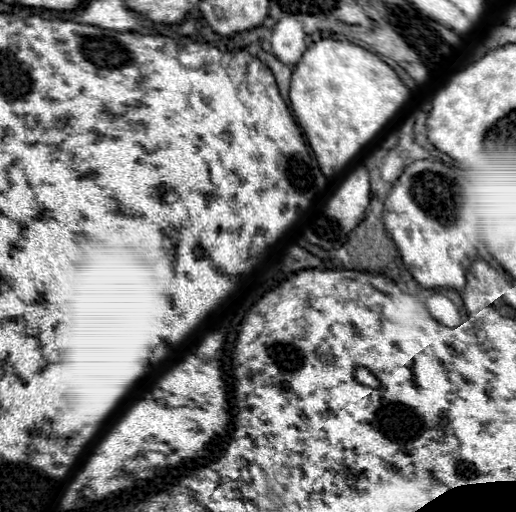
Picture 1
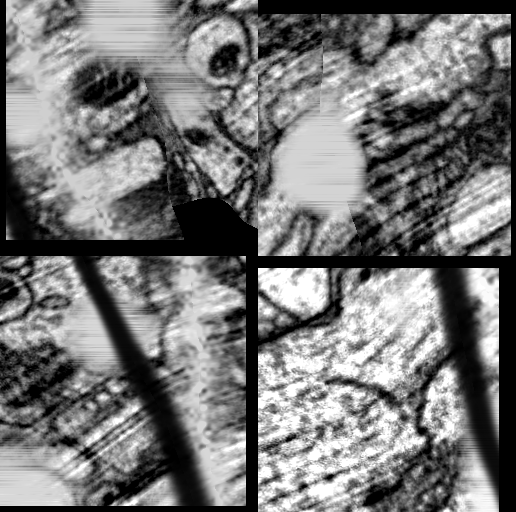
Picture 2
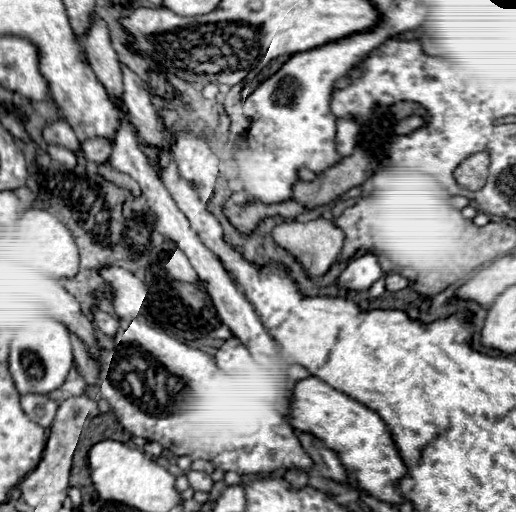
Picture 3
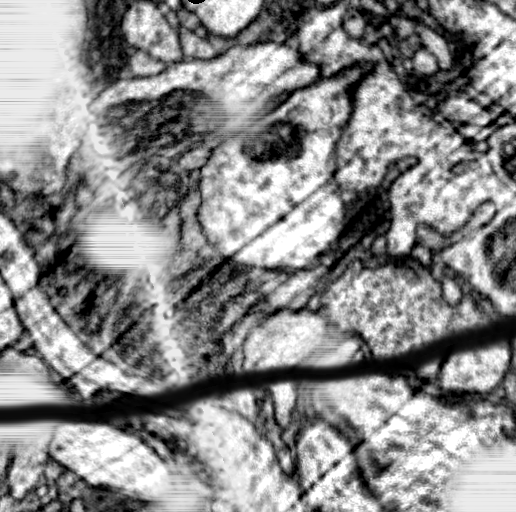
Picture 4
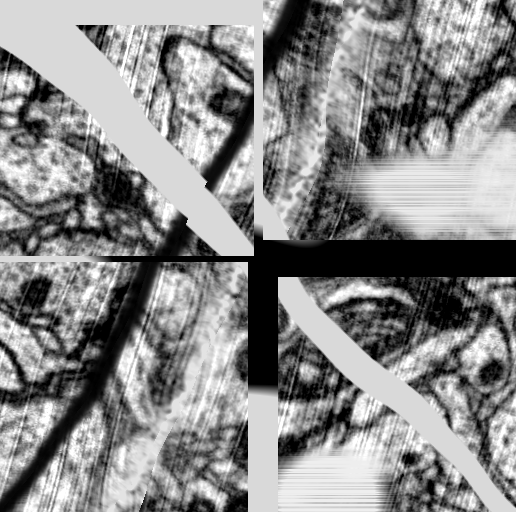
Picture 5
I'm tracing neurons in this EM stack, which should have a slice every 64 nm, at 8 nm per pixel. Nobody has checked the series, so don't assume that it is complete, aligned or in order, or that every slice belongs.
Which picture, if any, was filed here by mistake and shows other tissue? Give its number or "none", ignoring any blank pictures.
1

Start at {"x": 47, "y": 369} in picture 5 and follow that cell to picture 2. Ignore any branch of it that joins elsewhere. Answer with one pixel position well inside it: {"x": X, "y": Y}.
{"x": 60, "y": 457}

